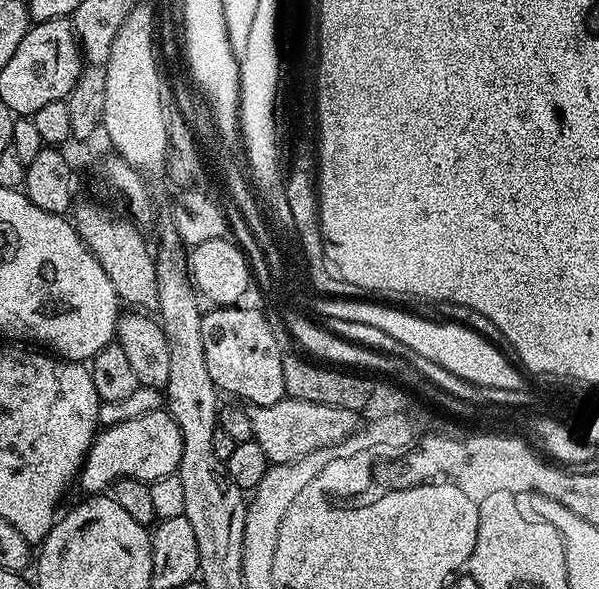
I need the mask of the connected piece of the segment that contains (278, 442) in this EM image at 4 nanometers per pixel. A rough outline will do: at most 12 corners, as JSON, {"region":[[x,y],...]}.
{"region":[[286,396],[249,406],[273,464],[358,433],[354,410]]}

